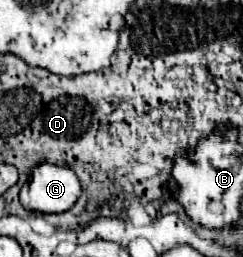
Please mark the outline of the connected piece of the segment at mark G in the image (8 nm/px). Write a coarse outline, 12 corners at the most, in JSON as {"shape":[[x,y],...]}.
{"shape":[[38,164],[20,188],[26,210],[70,210],[82,188],[70,168]]}

